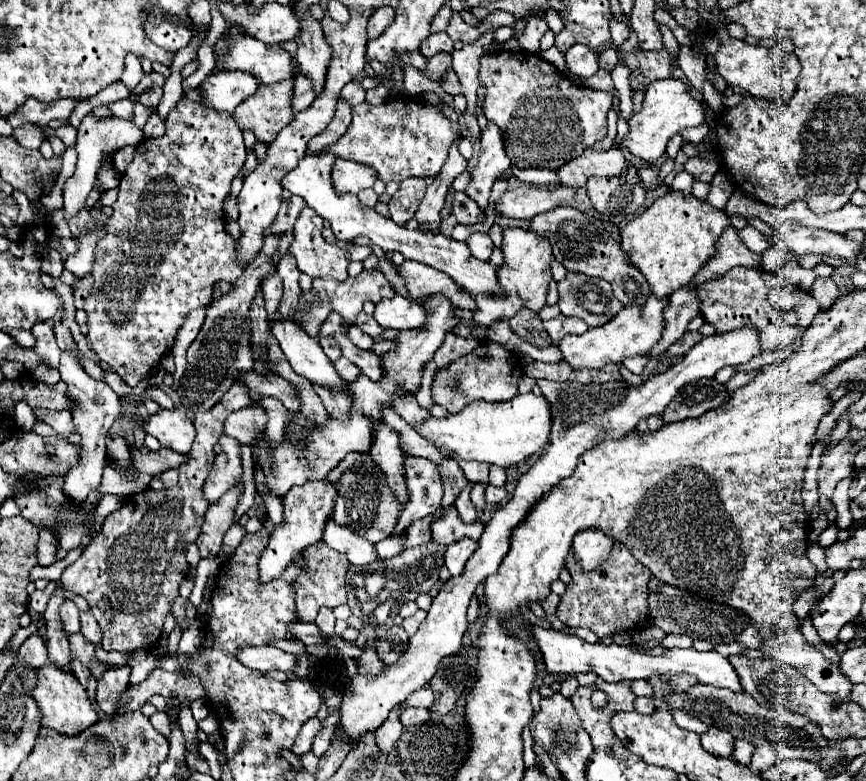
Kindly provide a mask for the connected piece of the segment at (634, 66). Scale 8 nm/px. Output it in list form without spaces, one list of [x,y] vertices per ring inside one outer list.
[[[666,49],[662,51],[632,51],[630,55],[622,55],[626,65],[630,67],[632,89],[646,89],[654,79],[670,77],[670,55]]]

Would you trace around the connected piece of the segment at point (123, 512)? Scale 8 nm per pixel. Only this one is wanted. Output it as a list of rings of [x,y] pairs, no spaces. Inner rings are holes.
[[[236,381],[212,409],[208,409],[204,413],[196,413],[194,415],[196,441],[194,441],[194,447],[190,451],[188,463],[180,467],[178,485],[174,485],[172,489],[166,489],[166,491],[148,489],[148,491],[142,491],[142,493],[128,497],[126,503],[118,511],[110,513],[104,519],[102,531],[94,537],[92,545],[88,545],[84,549],[84,553],[72,565],[68,565],[66,571],[62,573],[62,579],[60,579],[62,585],[72,593],[82,595],[90,603],[91,611],[102,629],[102,647],[106,651],[132,653],[132,651],[144,649],[148,652],[157,646],[158,637],[160,637],[162,625],[164,625],[164,617],[178,597],[180,581],[188,575],[188,561],[186,561],[186,547],[184,545],[194,543],[196,537],[200,535],[200,529],[204,523],[204,513],[210,505],[202,495],[202,485],[204,485],[204,481],[214,465],[214,457],[216,457],[214,445],[218,443],[218,439],[222,435],[224,419],[232,411],[242,409],[246,405],[250,405],[250,389],[246,387],[244,381]],[[102,595],[106,595],[114,605],[114,617],[110,621],[104,619],[104,615],[97,607]]]

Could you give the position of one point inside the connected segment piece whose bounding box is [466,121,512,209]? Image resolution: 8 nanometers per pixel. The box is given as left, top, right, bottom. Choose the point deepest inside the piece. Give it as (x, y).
(492, 161)

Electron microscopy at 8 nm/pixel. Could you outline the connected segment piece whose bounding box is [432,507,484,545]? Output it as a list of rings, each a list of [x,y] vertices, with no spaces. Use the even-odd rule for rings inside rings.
[[[450,507],[450,511],[446,511],[444,517],[436,519],[432,523],[432,539],[442,543],[442,545],[456,543],[458,539],[464,539],[464,537],[470,537],[470,539],[478,541],[482,531],[484,529],[482,529],[482,525],[478,525],[478,521],[474,521],[470,525],[462,523],[454,507]]]

